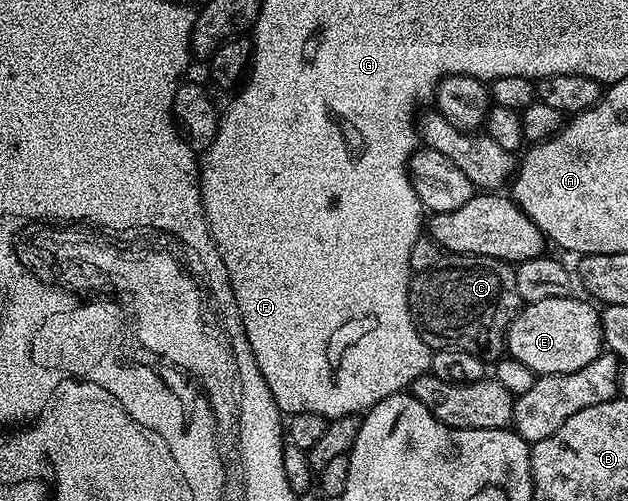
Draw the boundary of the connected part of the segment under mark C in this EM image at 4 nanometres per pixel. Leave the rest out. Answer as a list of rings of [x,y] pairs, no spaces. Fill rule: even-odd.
[[[451,255],[450,257],[441,258],[439,263],[429,269],[414,272],[411,280],[411,292],[409,293],[409,305],[411,306],[411,317],[415,321],[416,329],[419,330],[419,336],[423,338],[425,345],[431,347],[432,352],[457,349],[465,353],[473,353],[478,359],[484,361],[498,360],[504,354],[507,345],[507,330],[521,310],[521,300],[517,293],[517,281],[515,280],[512,264],[505,263],[501,259],[494,259],[488,255]]]

